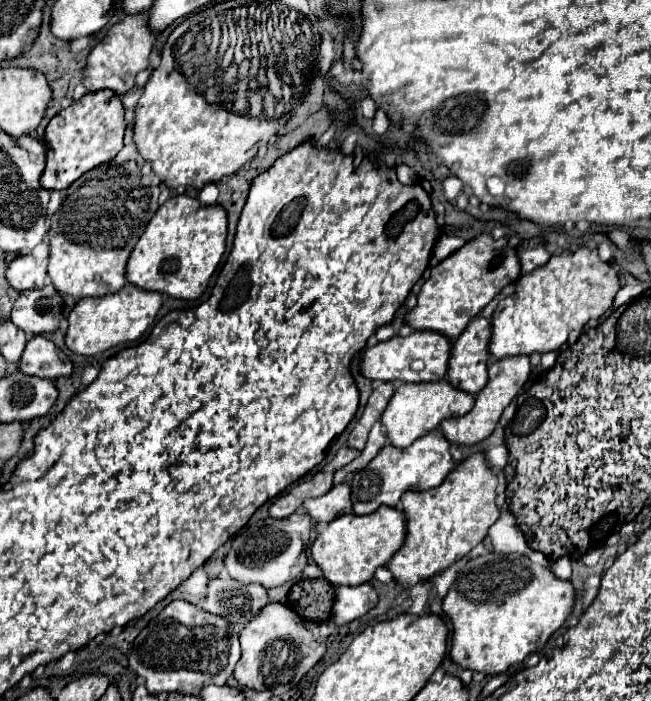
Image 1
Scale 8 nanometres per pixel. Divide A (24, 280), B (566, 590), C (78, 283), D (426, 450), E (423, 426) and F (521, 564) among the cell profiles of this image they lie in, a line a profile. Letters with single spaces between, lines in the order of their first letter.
A
B F
C
D
E

